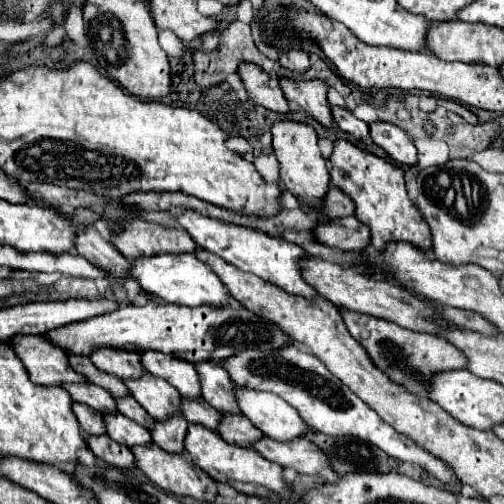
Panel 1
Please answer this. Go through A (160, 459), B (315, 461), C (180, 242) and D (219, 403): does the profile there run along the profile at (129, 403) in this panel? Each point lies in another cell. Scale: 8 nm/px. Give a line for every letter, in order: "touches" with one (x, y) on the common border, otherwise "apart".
A: apart
B: apart
C: apart
D: apart

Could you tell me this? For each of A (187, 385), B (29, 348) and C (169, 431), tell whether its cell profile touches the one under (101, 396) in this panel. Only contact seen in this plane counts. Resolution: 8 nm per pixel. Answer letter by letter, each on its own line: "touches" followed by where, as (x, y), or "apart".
A: apart
B: touches (78, 383)
C: apart

